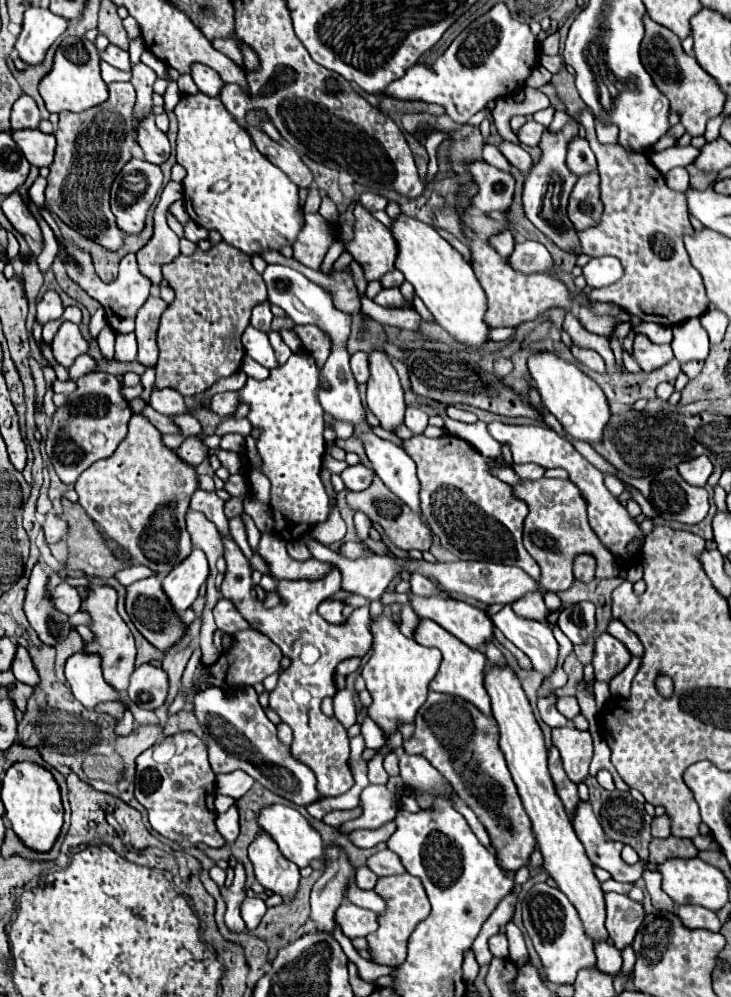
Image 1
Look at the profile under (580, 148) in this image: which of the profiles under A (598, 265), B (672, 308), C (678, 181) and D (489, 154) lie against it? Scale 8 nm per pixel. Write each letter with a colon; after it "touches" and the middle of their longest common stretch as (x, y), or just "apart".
A: apart
B: touches (592, 152)
C: apart
D: apart

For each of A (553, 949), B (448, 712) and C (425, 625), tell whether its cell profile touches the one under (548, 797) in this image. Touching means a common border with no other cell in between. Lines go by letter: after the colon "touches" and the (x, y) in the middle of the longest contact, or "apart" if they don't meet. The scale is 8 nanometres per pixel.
A: touches (577, 913)
B: touches (514, 781)
C: touches (487, 690)

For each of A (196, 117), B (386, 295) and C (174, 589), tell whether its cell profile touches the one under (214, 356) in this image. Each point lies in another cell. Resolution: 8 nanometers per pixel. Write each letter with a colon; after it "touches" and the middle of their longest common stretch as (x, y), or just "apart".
A: touches (237, 248)
B: apart
C: apart

